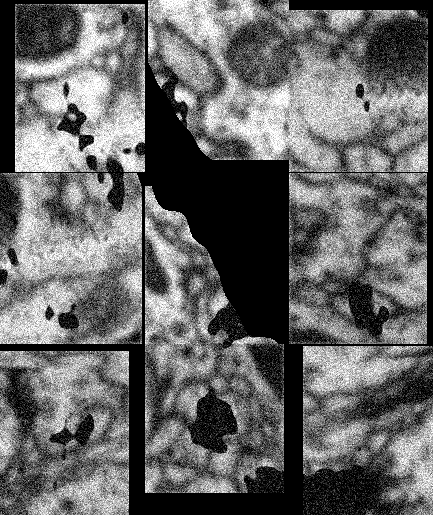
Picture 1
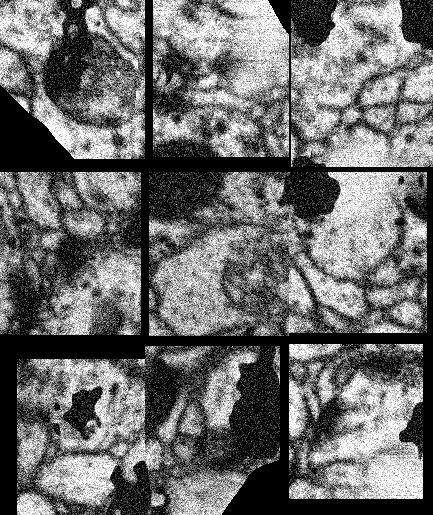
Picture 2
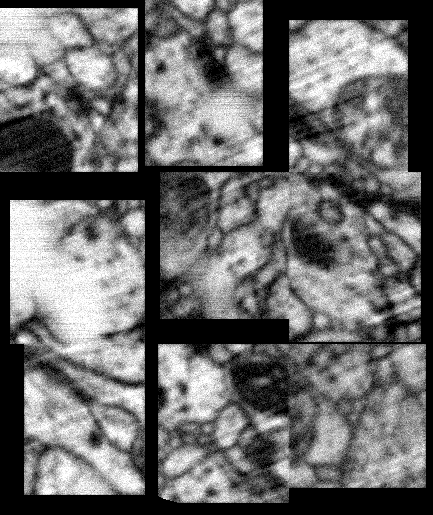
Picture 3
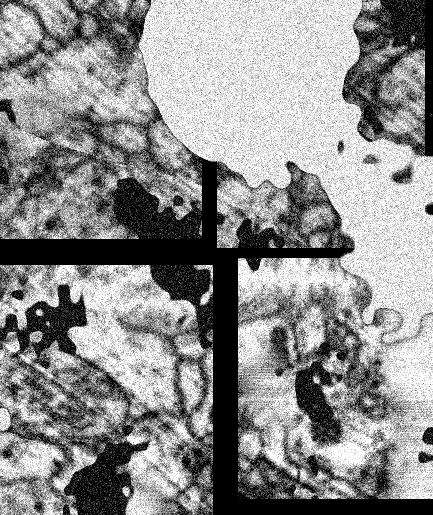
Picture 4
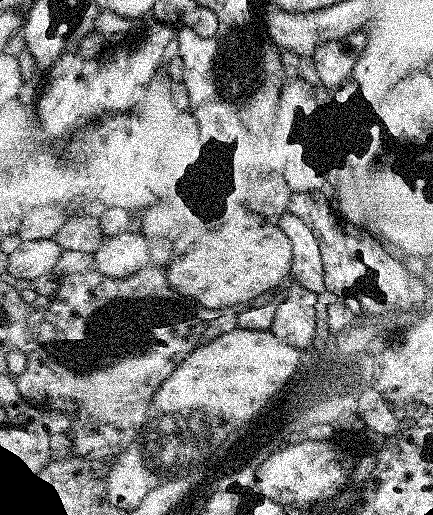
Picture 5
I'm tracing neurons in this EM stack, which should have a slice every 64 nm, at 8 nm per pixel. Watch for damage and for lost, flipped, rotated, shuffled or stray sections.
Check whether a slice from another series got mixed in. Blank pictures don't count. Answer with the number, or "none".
none

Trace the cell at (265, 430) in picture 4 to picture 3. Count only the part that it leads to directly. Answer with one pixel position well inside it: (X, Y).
(177, 462)

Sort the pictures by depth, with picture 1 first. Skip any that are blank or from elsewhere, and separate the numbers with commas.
1, 5, 3, 2, 4

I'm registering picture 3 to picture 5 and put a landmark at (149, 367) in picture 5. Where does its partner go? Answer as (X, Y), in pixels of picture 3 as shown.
(399, 26)

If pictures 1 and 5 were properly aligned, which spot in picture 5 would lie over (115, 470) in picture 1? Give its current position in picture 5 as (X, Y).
(384, 367)

